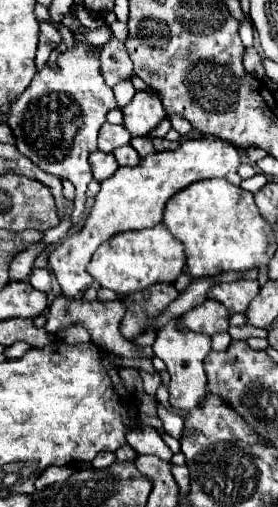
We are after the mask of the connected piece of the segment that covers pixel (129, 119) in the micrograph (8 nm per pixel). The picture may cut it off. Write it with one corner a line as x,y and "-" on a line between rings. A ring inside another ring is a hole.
138,90
130,104
122,108
124,112
124,128
132,136
148,136
164,118
166,110
158,94
148,90

